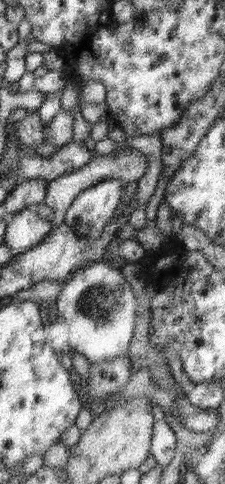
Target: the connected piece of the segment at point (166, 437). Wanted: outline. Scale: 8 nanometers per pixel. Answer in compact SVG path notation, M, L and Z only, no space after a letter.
M154 405L151 411L154 424L149 453L154 456L158 466L166 468L176 452L176 434L166 422L164 410L159 405Z

